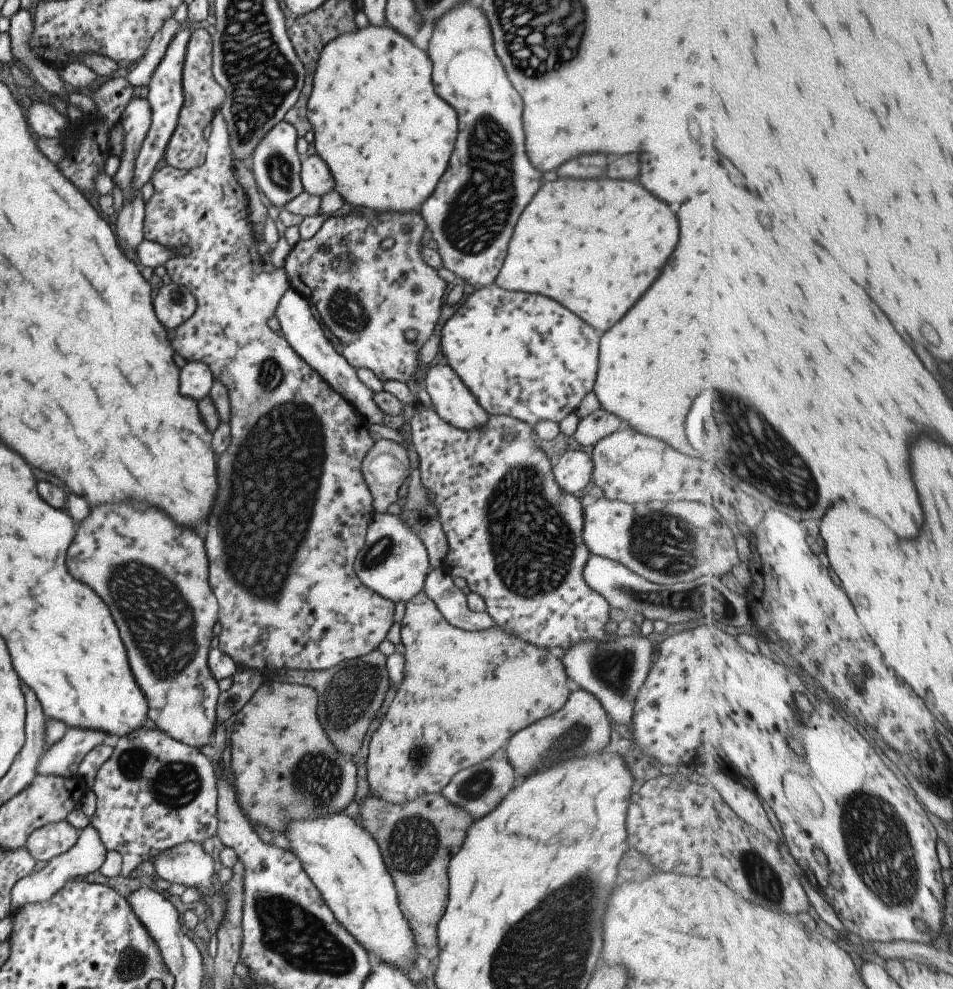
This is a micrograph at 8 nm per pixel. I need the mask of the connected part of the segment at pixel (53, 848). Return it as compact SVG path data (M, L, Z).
M67 820L47 824L34 830L25 846L35 862L48 862L70 850L78 842L79 832Z

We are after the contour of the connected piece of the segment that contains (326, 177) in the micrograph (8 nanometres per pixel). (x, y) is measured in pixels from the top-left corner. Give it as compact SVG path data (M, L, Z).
M318 153L303 157L301 161L301 181L304 191L320 197L332 192L335 185L330 167L325 160L318 156Z

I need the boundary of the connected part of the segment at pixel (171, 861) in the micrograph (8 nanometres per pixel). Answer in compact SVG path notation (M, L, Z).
M184 842L180 846L174 846L174 848L168 848L160 854L156 854L156 858L150 860L154 866L156 866L156 872L160 878L168 880L168 882L176 882L186 886L186 888L196 888L200 894L202 894L202 902L206 902L205 906L208 906L208 912L210 916L214 916L214 922L216 926L220 926L226 918L226 906L228 906L228 898L220 892L220 885L216 880L216 862L214 858L204 850L202 844L197 842Z

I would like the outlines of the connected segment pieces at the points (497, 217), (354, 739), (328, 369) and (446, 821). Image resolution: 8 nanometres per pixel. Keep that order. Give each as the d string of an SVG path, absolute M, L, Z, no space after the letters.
M466 2L466 6L460 6L450 14L446 12L434 26L427 53L432 63L434 90L456 111L459 129L448 168L438 180L432 196L420 206L419 213L438 244L437 251L446 270L480 290L495 284L518 219L542 186L542 174L530 164L522 122L522 97L510 84L504 66L494 54L490 24L482 10L472 8L470 2Z
M372 651L366 656L340 662L328 670L310 672L312 678L306 678L308 684L318 694L318 720L326 730L330 742L341 754L352 757L360 750L365 734L374 724L376 712L384 702L390 687L386 658L381 651Z
M290 287L282 295L278 303L278 308L276 308L275 316L280 324L280 333L294 349L294 352L296 352L312 370L316 370L330 386L333 386L333 389L337 390L338 394L341 394L352 404L370 425L384 425L385 414L374 402L373 396L375 393L358 379L356 369L350 366L350 363L343 355L338 354L334 347L332 347L332 343L326 339L320 322L314 318L310 311L308 300L300 296L299 292L296 292L296 290Z
M368 792L359 803L361 827L374 837L380 847L384 864L398 892L400 910L412 928L416 952L433 960L440 954L437 926L448 902L447 868L450 859L461 850L474 818L464 808L450 804L441 793L424 794L410 802L392 804Z

